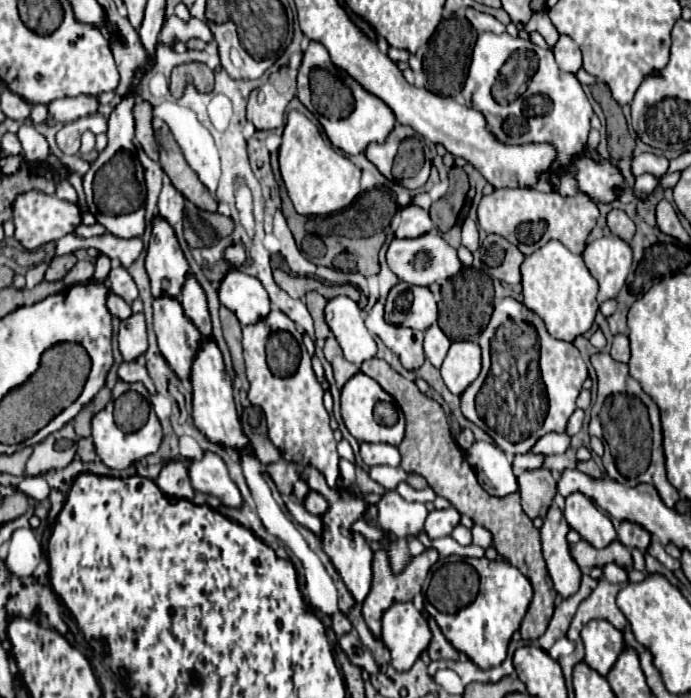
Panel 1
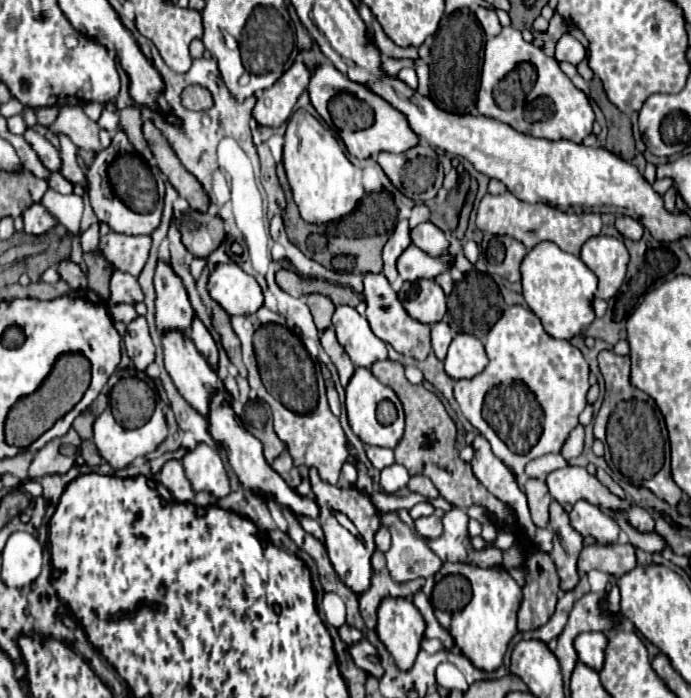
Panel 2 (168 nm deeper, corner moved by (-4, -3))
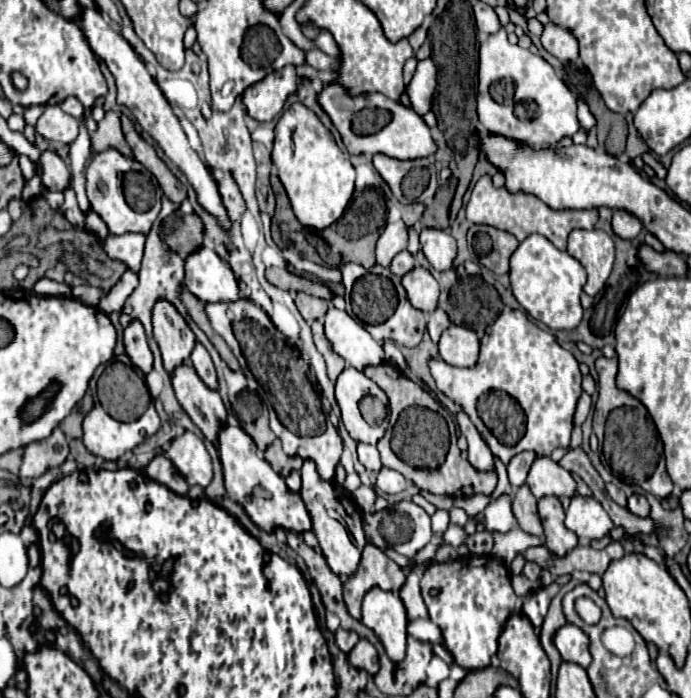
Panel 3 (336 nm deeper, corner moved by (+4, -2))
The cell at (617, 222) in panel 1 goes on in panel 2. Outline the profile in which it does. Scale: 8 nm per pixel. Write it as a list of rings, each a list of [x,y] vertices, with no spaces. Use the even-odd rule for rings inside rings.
[[[617,216],[615,228],[623,234],[623,238],[629,238],[629,240],[639,240],[643,236],[643,226],[629,216]]]

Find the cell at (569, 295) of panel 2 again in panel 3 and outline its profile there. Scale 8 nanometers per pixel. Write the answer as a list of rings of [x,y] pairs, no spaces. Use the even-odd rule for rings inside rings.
[[[529,235],[511,255],[511,291],[523,309],[549,329],[575,329],[583,317],[580,295],[587,281],[585,267],[567,251],[559,251],[543,235]]]

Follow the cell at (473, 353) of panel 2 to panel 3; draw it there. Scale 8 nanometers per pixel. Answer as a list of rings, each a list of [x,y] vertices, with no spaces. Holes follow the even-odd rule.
[[[451,325],[439,339],[439,355],[449,365],[473,367],[479,357],[479,337],[467,327]]]

